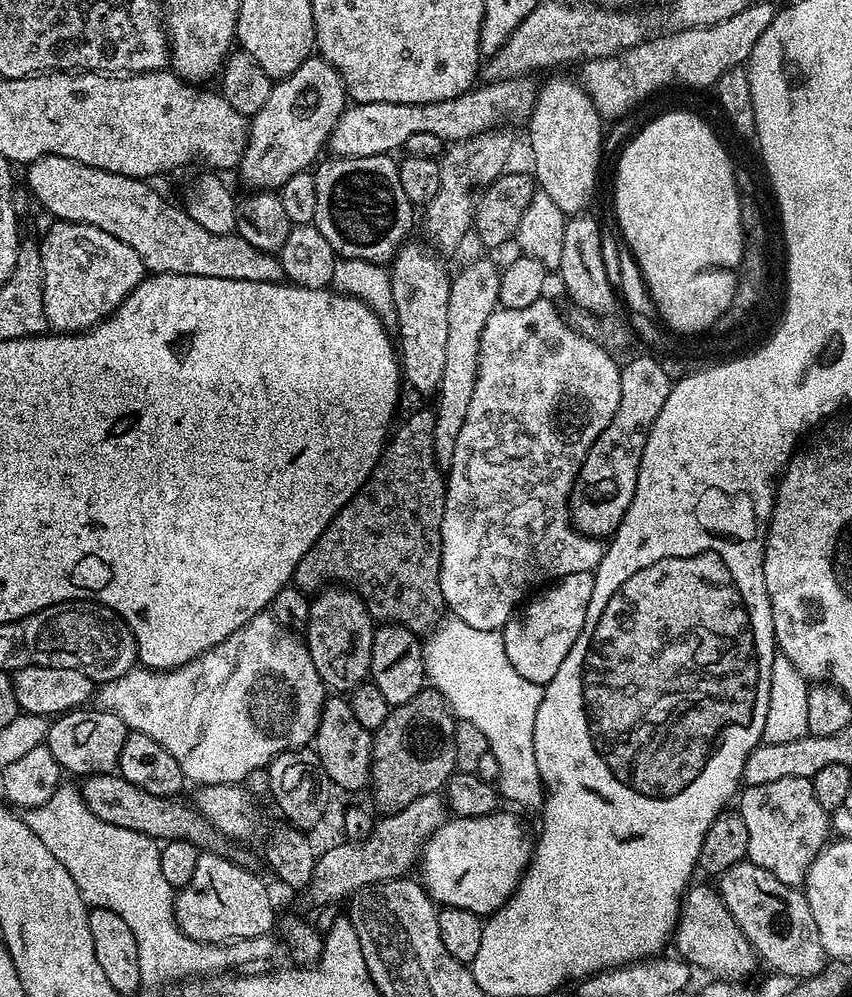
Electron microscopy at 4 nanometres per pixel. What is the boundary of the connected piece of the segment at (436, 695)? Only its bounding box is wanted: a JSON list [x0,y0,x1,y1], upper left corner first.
[370,686,457,813]

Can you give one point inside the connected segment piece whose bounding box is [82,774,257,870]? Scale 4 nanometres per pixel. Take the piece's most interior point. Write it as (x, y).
(115, 799)

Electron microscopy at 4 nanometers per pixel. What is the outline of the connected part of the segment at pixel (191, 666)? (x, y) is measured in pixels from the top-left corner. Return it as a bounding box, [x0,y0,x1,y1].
[94,610,326,786]

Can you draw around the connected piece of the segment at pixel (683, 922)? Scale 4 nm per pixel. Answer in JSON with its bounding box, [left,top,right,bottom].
[674,883,758,981]

